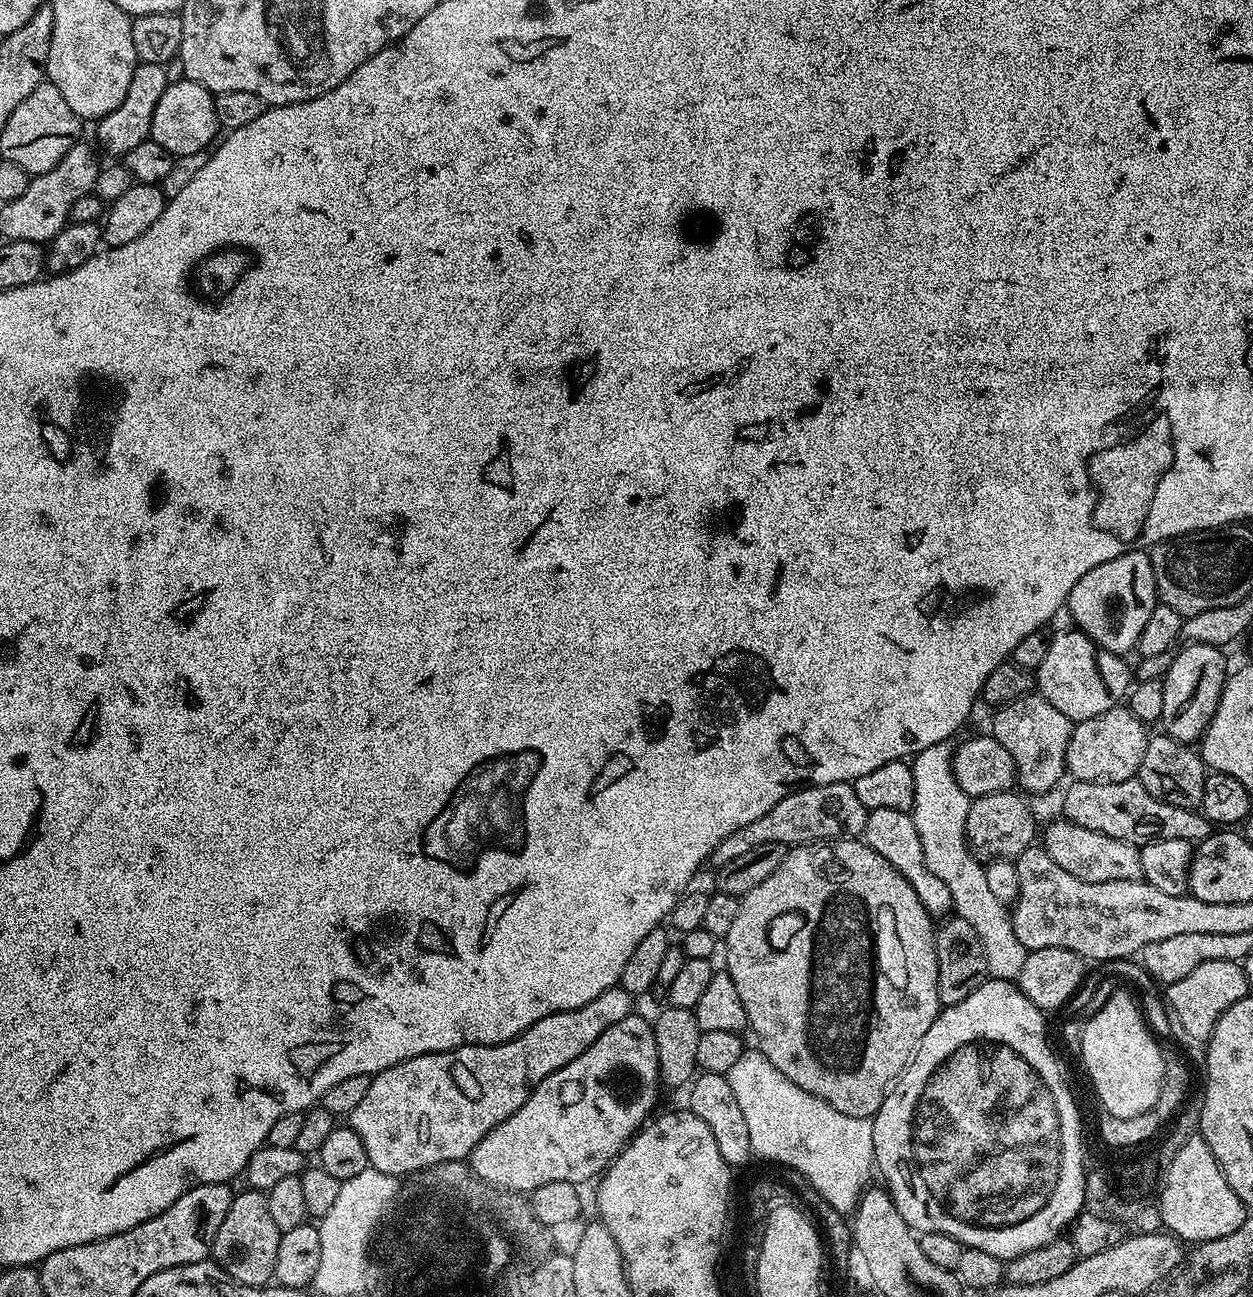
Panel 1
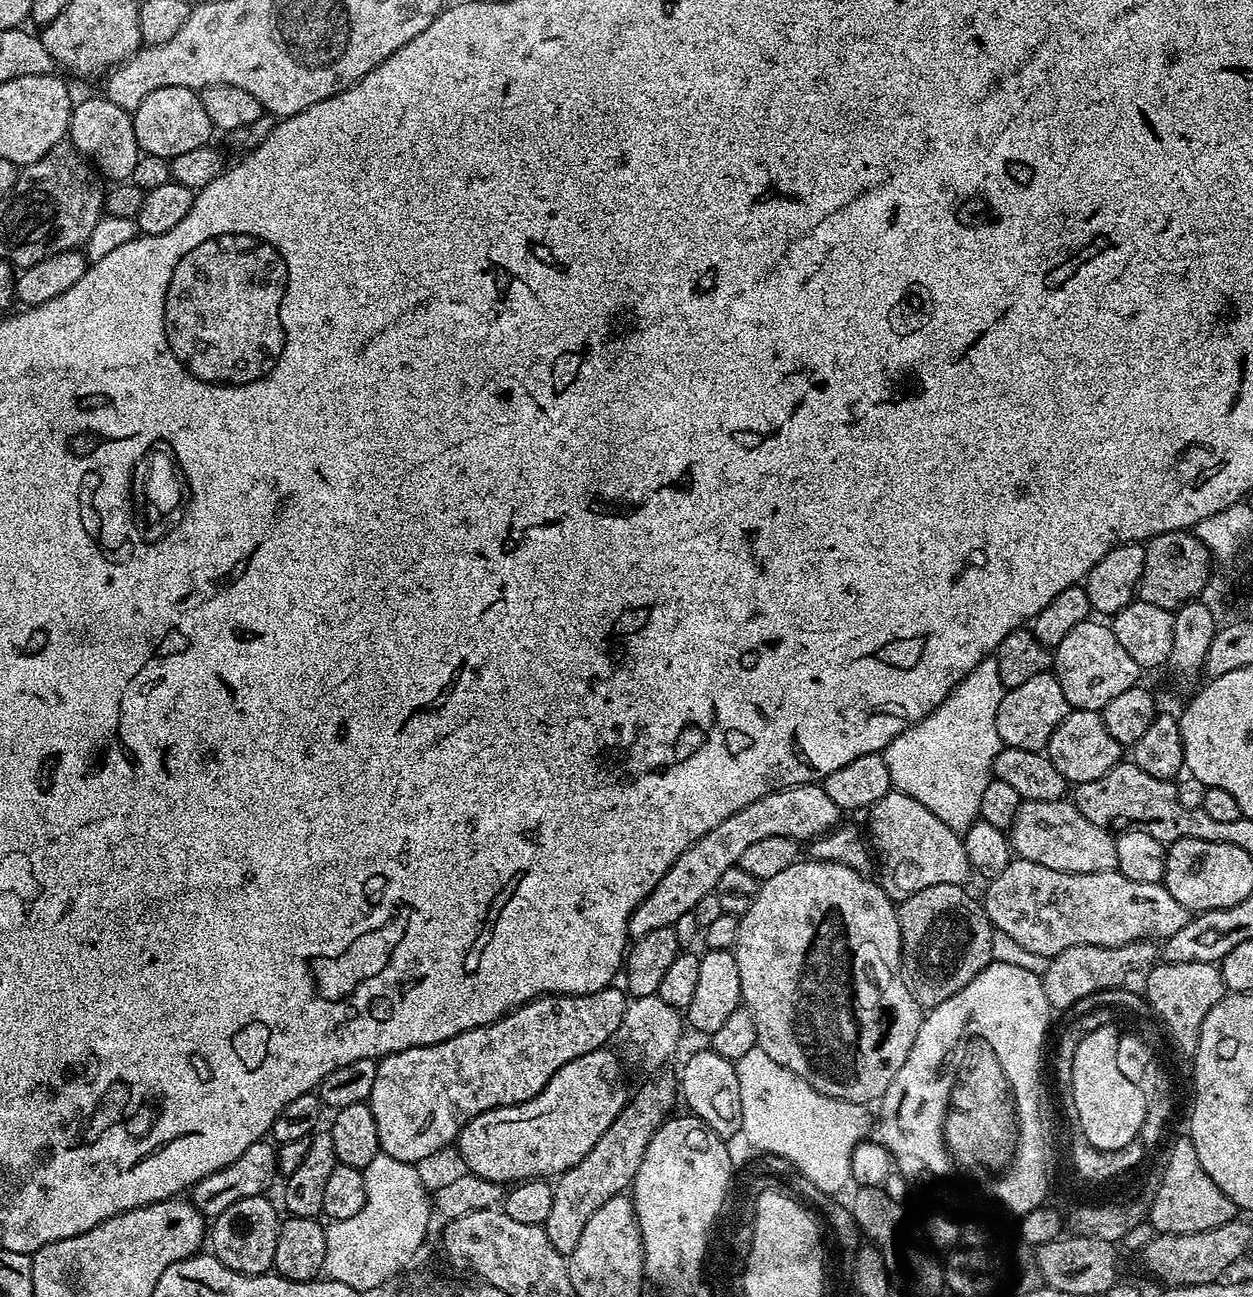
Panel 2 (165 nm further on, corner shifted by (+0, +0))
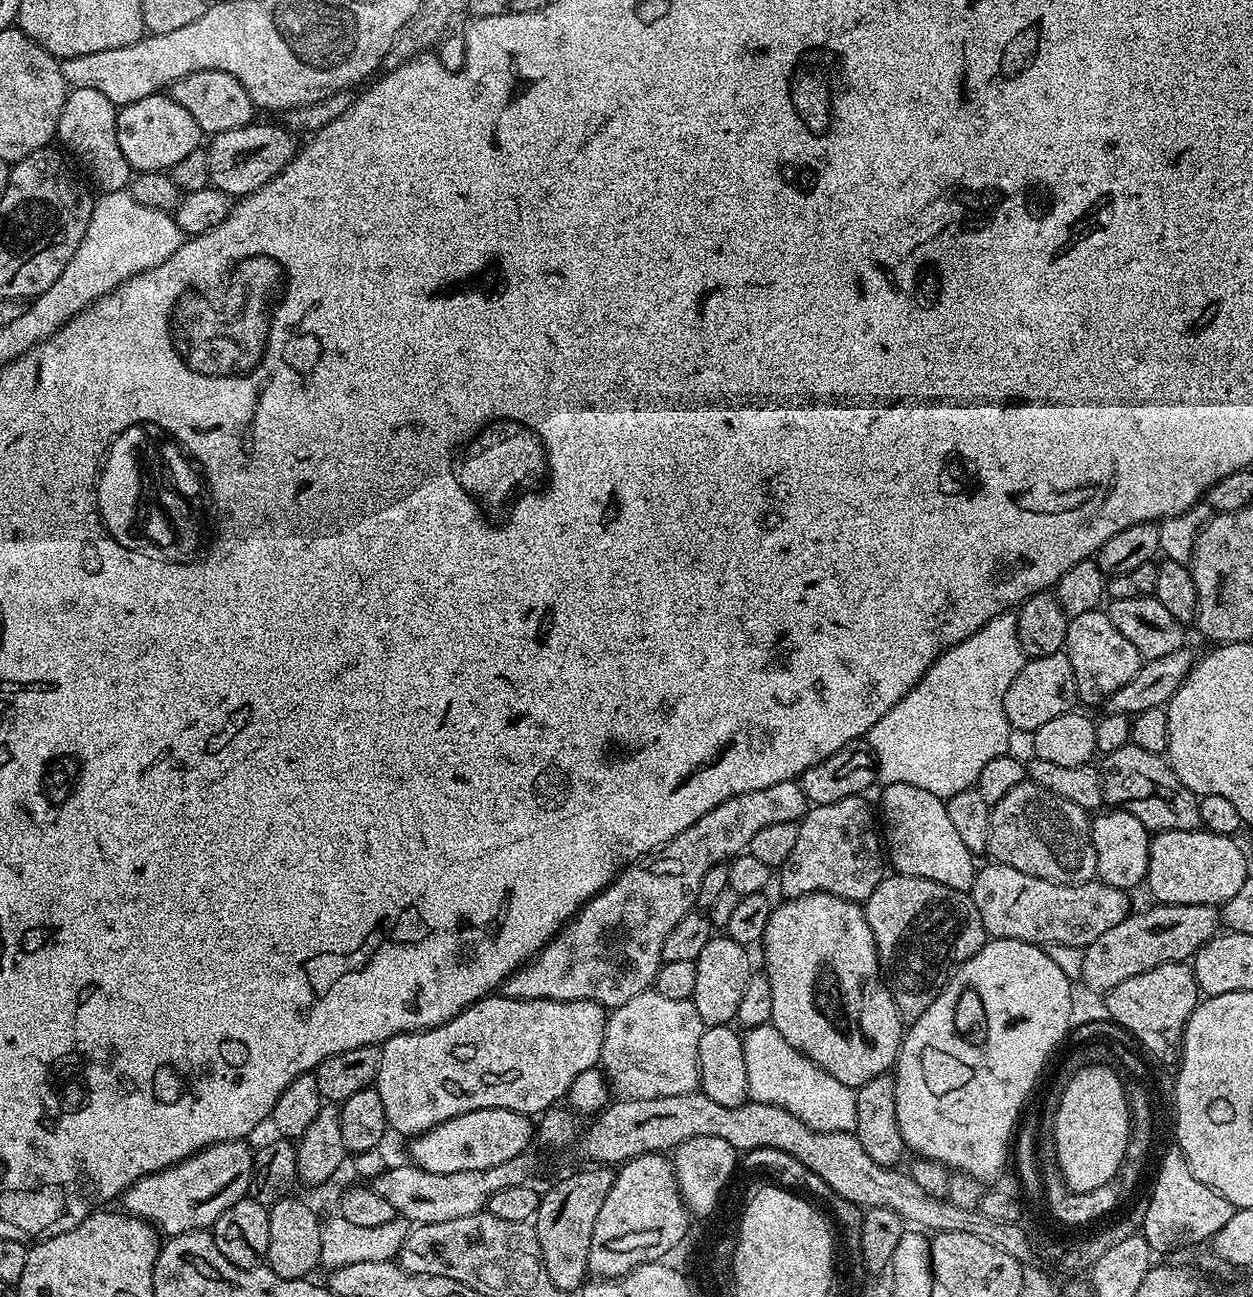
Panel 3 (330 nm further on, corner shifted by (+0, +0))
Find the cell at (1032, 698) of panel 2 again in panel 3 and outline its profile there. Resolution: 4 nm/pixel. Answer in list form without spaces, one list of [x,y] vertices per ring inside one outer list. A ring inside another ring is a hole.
[[[1063,651],[1025,659],[1022,670],[1018,670],[1014,682],[1010,682],[1010,690],[1006,690],[1004,699],[1009,725],[1025,734],[1036,732],[1038,726],[1050,722],[1050,718],[1058,718],[1058,714],[1073,711],[1077,704],[1074,666],[1070,666],[1070,658]]]

